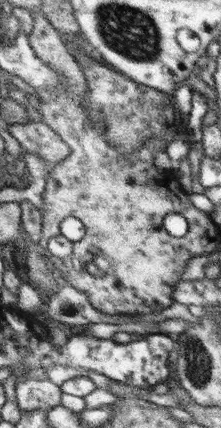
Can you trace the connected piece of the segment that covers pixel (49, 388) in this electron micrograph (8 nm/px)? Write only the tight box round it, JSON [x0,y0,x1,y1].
[16,378,62,411]

